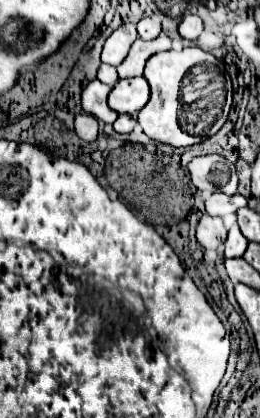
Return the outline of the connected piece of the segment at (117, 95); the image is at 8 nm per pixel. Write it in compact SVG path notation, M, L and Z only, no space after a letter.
M144 77L120 79L108 97L108 105L118 113L134 115L138 113L150 99L150 87Z

